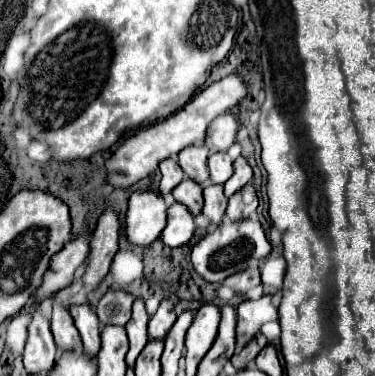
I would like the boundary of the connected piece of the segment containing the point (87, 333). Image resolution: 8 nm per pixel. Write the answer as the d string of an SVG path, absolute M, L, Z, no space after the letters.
M82 304L82 306L70 306L70 314L74 318L74 326L82 336L84 354L88 354L94 360L100 350L100 322L96 312L92 312L88 304Z

